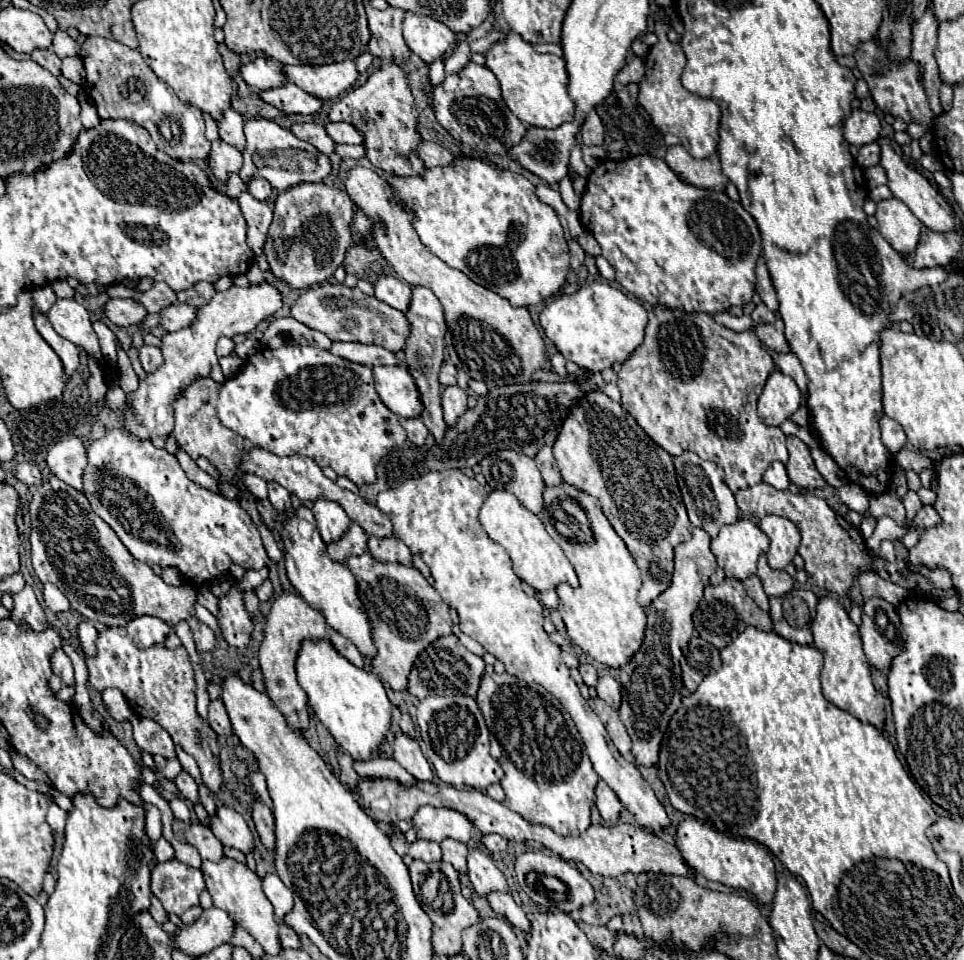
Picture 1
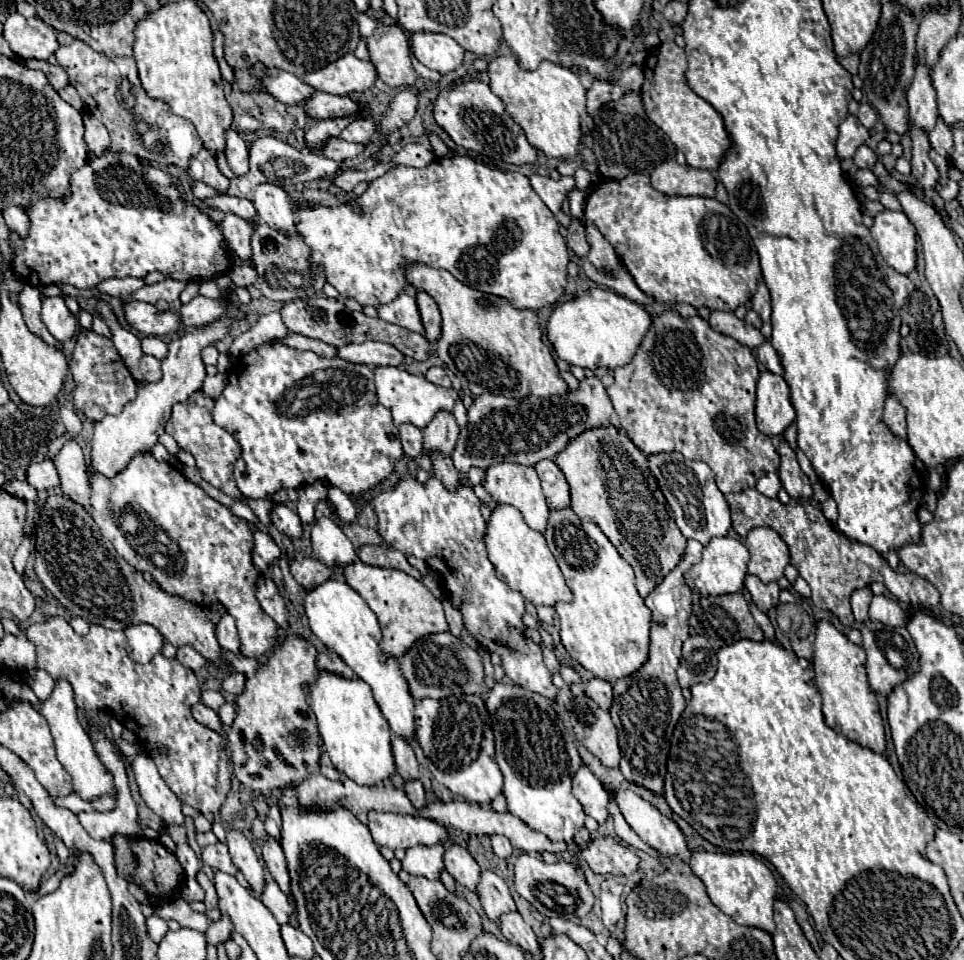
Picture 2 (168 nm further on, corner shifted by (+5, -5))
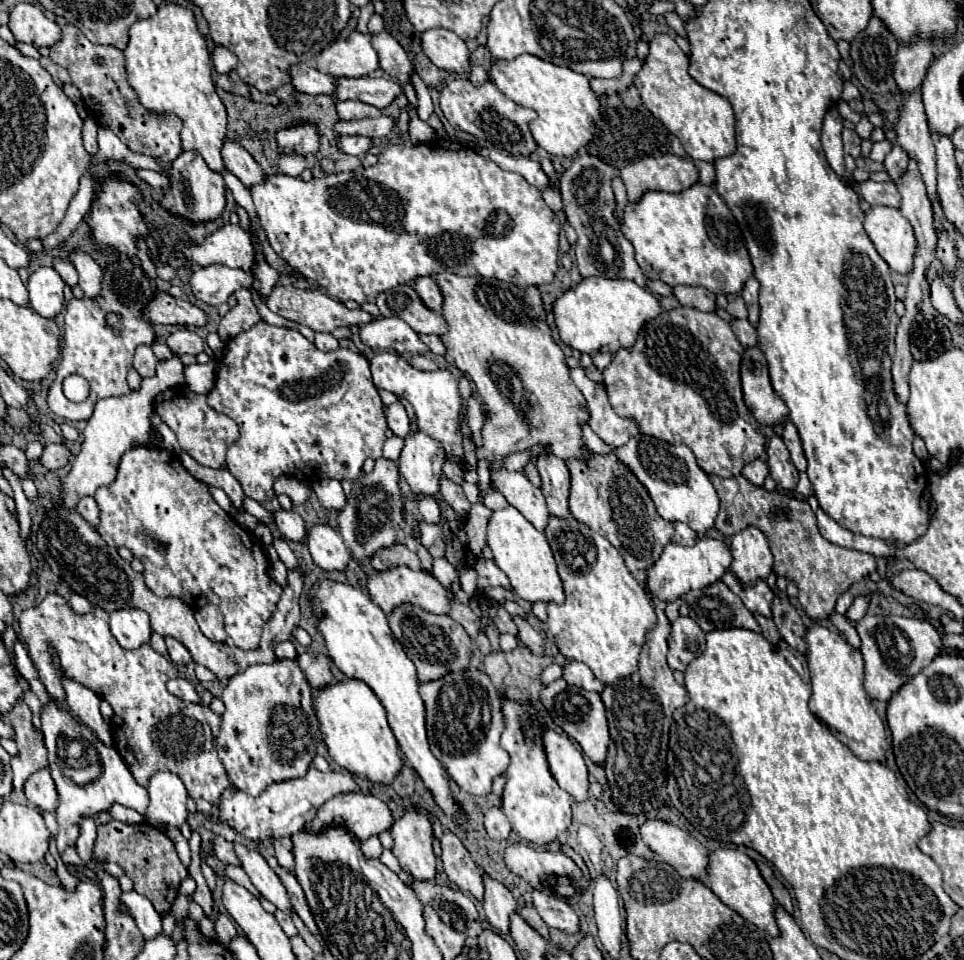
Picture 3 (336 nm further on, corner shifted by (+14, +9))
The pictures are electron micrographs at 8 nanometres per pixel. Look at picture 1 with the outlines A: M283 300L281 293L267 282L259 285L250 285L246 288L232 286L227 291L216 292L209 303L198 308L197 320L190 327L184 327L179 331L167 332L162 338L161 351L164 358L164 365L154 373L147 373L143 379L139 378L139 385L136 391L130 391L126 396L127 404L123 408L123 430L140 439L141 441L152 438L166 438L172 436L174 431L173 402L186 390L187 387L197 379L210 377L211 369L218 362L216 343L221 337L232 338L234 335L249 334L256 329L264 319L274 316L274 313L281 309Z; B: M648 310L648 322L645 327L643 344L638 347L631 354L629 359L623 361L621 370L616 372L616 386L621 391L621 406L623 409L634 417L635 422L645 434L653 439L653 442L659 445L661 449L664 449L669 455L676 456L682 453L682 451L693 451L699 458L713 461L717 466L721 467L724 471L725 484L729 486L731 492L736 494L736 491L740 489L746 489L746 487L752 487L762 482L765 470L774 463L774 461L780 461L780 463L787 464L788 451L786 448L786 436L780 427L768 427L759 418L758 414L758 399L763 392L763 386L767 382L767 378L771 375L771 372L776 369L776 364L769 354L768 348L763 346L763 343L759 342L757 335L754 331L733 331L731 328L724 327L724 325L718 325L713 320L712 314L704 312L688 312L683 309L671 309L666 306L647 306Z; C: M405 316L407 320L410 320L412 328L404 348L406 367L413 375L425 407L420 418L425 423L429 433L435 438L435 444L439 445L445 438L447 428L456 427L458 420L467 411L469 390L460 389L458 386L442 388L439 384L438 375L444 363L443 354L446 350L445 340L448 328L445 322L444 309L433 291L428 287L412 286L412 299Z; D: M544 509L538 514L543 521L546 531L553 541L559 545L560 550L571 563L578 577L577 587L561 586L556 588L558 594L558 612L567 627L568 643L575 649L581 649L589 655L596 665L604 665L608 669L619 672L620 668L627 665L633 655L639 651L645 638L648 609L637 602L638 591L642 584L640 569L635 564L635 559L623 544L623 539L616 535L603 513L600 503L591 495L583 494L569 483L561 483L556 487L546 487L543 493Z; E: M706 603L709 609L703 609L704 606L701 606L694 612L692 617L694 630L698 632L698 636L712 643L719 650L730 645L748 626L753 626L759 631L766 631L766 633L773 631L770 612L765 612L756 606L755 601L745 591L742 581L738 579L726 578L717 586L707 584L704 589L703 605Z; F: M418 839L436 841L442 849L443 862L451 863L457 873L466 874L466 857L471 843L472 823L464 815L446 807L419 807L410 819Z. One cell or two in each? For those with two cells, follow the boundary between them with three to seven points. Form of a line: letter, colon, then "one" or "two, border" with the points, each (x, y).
A: one
B: one
C: two, border (442, 388), (440, 405), (444, 423), (448, 427)
D: one
E: one
F: two, border (440, 844), (446, 837), (468, 844)

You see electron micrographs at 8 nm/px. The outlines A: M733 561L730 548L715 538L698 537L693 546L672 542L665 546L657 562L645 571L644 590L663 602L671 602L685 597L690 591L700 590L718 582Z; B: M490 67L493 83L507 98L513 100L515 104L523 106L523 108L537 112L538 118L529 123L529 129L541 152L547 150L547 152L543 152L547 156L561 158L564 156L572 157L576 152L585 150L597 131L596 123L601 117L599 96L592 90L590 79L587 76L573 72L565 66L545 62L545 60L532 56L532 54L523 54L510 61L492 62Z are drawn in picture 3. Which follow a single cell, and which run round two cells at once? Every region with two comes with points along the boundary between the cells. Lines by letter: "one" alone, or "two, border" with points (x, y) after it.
A: one
B: one

